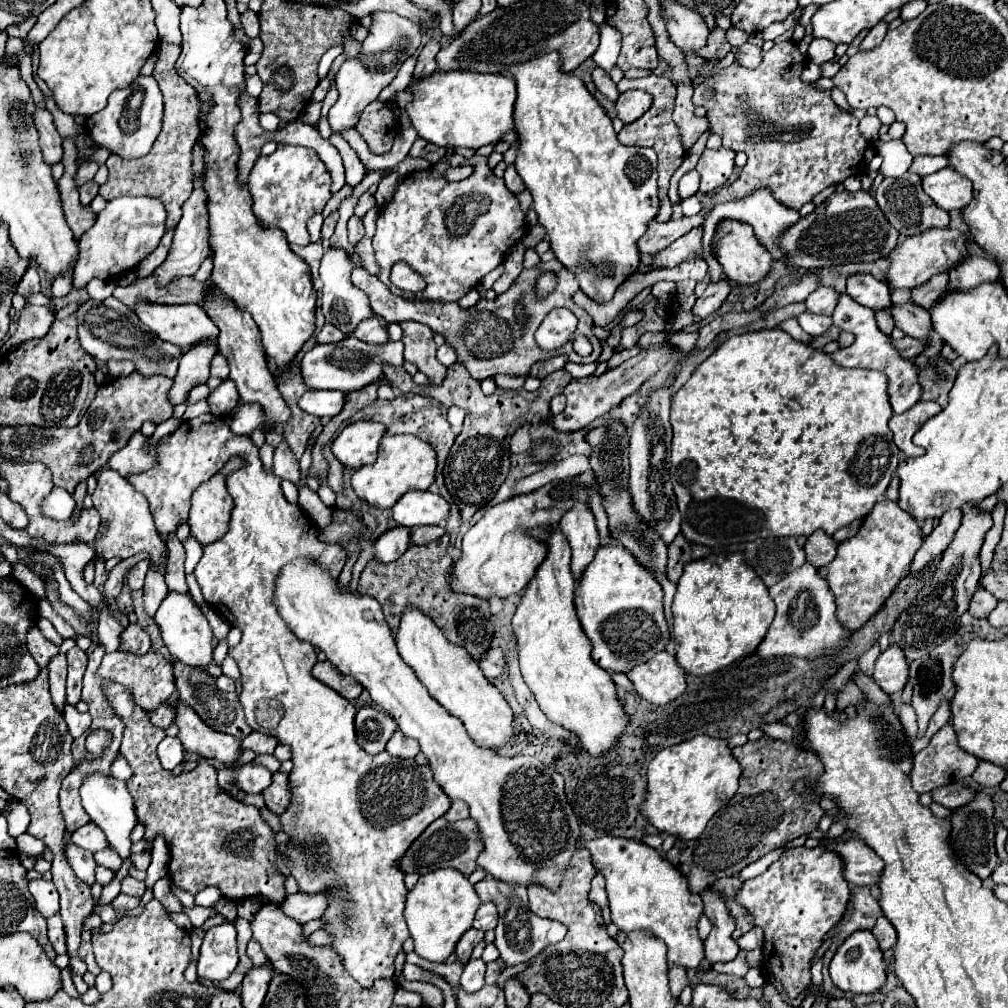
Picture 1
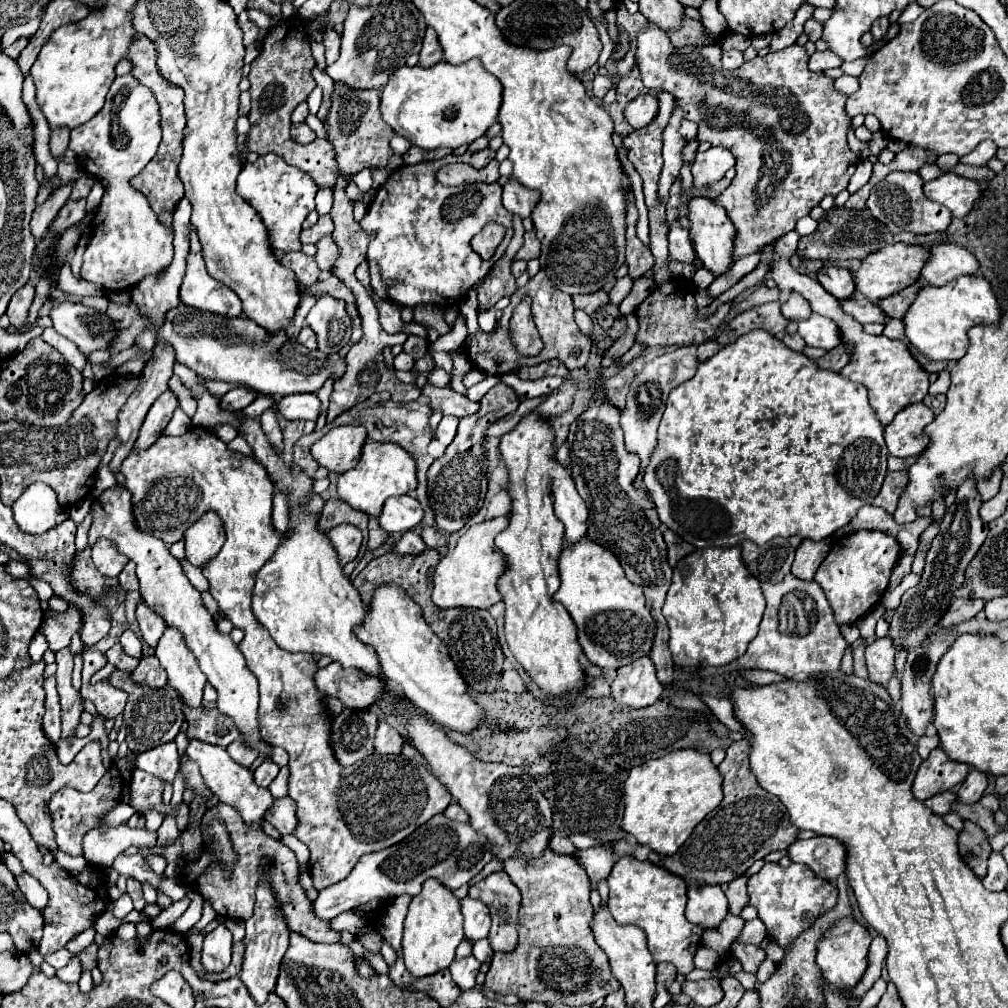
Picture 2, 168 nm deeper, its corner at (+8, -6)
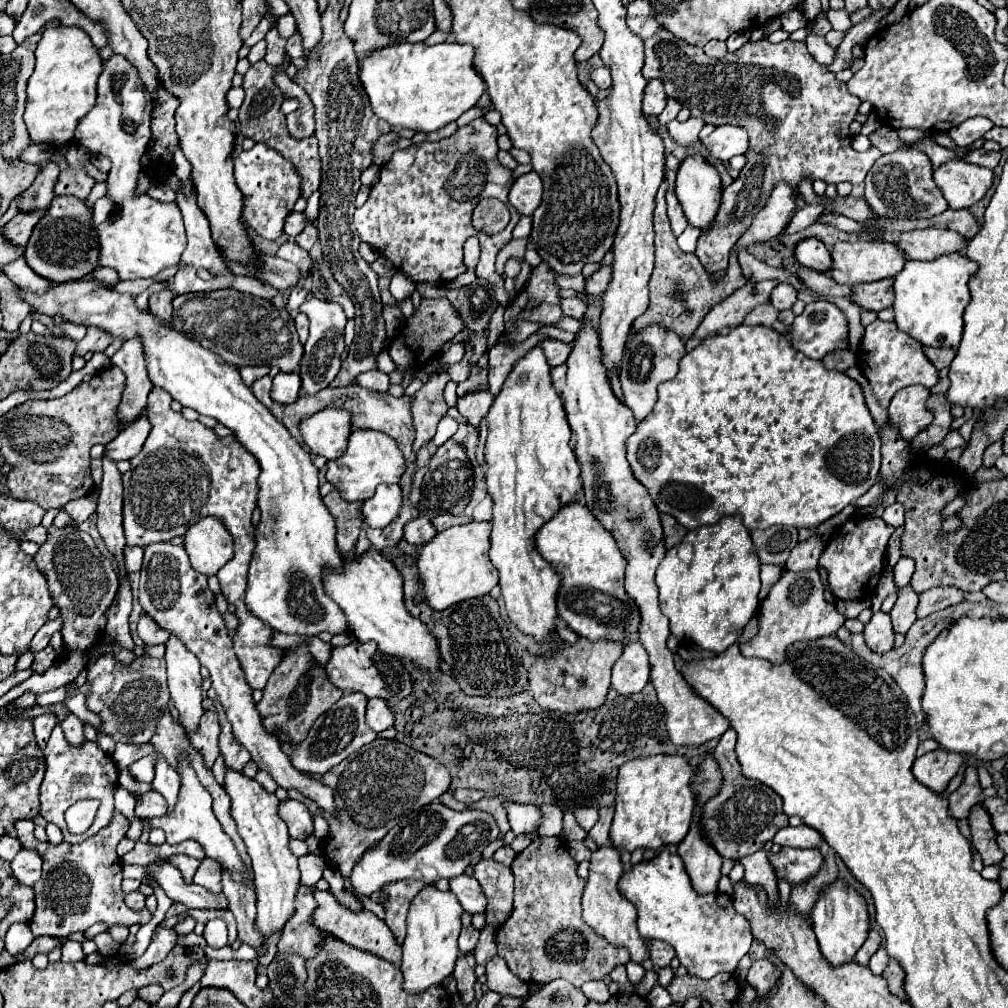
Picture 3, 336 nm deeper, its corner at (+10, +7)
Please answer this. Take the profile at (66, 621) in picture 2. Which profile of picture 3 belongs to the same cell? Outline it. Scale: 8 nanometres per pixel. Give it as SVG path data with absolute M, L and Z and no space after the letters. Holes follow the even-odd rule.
M56 617L56 619L48 619L40 629L38 629L38 633L34 635L34 639L32 639L32 643L30 643L30 651L40 651L40 649L44 649L46 645L48 645L48 641L50 641L50 637L56 633L56 631L60 631L62 629L62 619L60 617Z

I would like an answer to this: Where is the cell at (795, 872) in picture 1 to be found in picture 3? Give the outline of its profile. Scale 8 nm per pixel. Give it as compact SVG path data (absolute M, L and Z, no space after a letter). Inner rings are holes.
M780 849L778 853L768 851L768 861L778 879L786 879L792 887L802 885L816 877L824 865L824 857L818 849Z

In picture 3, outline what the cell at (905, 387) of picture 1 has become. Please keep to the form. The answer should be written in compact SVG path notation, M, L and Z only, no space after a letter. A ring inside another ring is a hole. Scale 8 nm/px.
M876 319L868 325L858 351L858 365L882 409L888 409L894 393L900 389L908 385L924 385L930 389L938 381L938 369L928 361L922 345L908 333L902 333L894 321Z

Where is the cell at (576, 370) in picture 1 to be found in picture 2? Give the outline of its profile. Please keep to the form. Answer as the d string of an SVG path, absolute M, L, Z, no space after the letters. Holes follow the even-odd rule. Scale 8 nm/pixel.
M629 314L626 317L627 330L613 346L606 351L606 357L612 359L623 356L635 343L636 333L638 331L638 321L635 314Z

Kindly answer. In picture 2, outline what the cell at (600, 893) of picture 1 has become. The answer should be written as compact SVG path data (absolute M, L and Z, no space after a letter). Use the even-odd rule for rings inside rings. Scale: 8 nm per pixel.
M592 846L588 850L578 850L576 858L582 864L582 868L588 872L592 888L596 888L602 878L610 876L616 862L612 850L608 850L606 846Z

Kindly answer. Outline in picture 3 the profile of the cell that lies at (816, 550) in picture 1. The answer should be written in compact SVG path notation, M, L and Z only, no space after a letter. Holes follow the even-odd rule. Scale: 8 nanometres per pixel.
M812 535L808 537L806 541L800 541L788 561L786 561L786 569L790 571L810 571L810 569L816 569L818 567L818 557L820 553L824 551L824 539L820 535Z

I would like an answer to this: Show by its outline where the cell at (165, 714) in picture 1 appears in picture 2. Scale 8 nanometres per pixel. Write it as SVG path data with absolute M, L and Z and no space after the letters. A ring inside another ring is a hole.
M114 670L104 680L110 682L114 688L120 688L128 694L128 702L122 712L122 720L126 724L128 750L144 752L148 748L154 748L164 742L172 742L176 738L176 734L180 732L180 726L184 722L184 714L182 714L182 704L180 704L174 688L164 686L162 690L150 690L150 686L138 686L130 678L130 672L126 672L126 670Z

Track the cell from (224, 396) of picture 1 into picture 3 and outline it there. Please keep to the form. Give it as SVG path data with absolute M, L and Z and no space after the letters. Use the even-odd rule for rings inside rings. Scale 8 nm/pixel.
M242 367L242 369L240 369L240 377L242 377L244 385L250 387L256 379L268 375L268 371L270 371L268 367Z

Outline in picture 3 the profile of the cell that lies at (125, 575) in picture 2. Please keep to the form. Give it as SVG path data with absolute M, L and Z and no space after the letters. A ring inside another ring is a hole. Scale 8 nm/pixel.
M126 547L126 549L124 549L124 565L126 565L126 573L140 571L142 553L144 553L142 547Z

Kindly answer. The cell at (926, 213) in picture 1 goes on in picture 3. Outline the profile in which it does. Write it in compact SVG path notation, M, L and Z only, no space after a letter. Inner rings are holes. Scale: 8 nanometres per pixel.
M900 149L882 155L866 175L864 199L878 217L892 217L892 219L934 217L948 209L946 199L932 181L932 165L928 157L918 149Z

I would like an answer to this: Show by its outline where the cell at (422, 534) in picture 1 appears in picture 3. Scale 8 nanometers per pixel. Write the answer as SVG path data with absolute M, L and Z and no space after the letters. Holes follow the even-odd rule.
M438 515L438 517L432 519L432 525L434 525L436 531L440 533L440 531L444 531L444 529L448 529L448 527L464 525L464 523L468 523L468 521L472 521L472 517L466 517L466 515L458 515L458 517L454 517L454 515Z

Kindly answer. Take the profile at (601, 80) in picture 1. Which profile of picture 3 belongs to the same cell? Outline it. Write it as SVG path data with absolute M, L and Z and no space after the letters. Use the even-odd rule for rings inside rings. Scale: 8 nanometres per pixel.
M598 67L592 71L592 81L600 87L600 89L606 89L612 85L612 77L610 77L610 69L608 67Z

